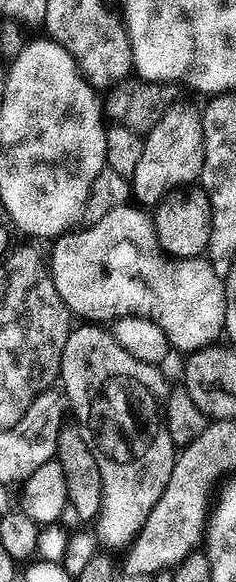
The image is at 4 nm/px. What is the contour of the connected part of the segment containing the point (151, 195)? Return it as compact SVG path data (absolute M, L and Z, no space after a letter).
M175 106L172 110L166 109L155 126L143 138L143 151L141 160L137 163L137 170L129 180L134 201L143 208L155 208L170 194L176 193L180 188L187 188L191 182L203 173L203 120L198 109L190 110L187 106Z

